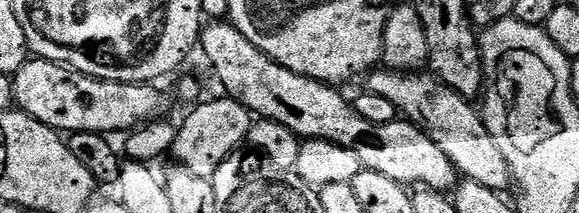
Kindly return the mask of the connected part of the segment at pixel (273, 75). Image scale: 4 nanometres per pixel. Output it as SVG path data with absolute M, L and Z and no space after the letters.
M213 21L201 32L199 40L200 50L209 51L209 59L225 86L224 94L243 104L250 113L261 119L269 119L272 123L283 125L291 129L294 135L302 140L322 139L324 143L334 143L336 147L343 147L356 153L362 168L375 173L383 173L383 177L391 177L391 181L402 185L420 185L429 187L432 191L452 192L459 182L459 172L453 162L446 157L443 149L435 145L425 136L424 131L415 123L398 121L395 123L371 123L358 113L352 102L348 103L340 95L336 86L320 83L317 79L308 79L306 75L295 73L283 65L279 65L274 59L261 52L239 29L229 21Z

